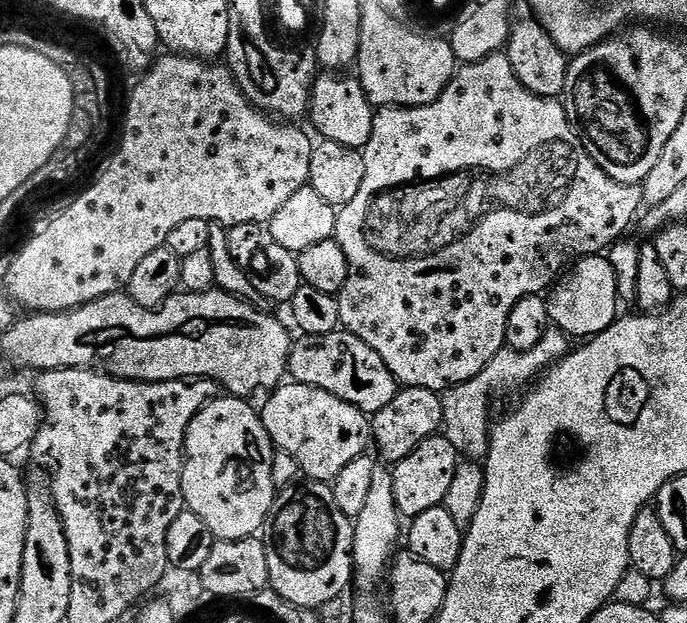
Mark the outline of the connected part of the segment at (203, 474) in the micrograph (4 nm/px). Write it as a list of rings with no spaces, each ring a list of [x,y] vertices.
[[[221,394],[210,401],[190,422],[184,439],[184,469],[182,470],[182,494],[187,511],[198,514],[206,526],[210,526],[217,541],[247,540],[255,537],[268,522],[277,489],[272,477],[274,445],[266,426],[260,420],[260,412],[252,409],[247,399]]]

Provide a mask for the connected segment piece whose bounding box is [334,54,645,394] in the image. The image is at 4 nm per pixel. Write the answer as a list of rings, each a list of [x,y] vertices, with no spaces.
[[[504,54],[487,56],[473,64],[464,64],[457,71],[456,75],[453,76],[452,81],[448,83],[444,93],[432,104],[418,106],[417,108],[379,109],[372,118],[370,142],[362,151],[364,153],[364,165],[366,166],[366,178],[362,178],[362,186],[358,189],[354,202],[350,202],[346,207],[339,209],[336,218],[336,234],[334,238],[340,243],[342,250],[345,251],[346,262],[348,263],[346,286],[342,286],[338,297],[340,301],[340,323],[343,331],[362,338],[362,342],[366,342],[366,346],[373,348],[378,354],[378,358],[382,358],[382,362],[386,362],[388,369],[396,375],[397,381],[409,388],[425,388],[431,392],[442,394],[447,388],[453,388],[470,378],[474,378],[474,374],[481,372],[486,366],[486,362],[490,362],[490,358],[494,358],[494,354],[498,354],[498,350],[505,348],[506,322],[510,318],[510,310],[514,310],[514,306],[518,306],[518,302],[522,302],[522,298],[547,293],[556,284],[558,277],[565,271],[566,266],[571,265],[577,257],[601,255],[605,249],[615,244],[617,240],[627,233],[624,231],[631,224],[633,227],[634,221],[641,215],[642,209],[645,207],[643,187],[638,184],[619,184],[614,178],[607,176],[602,170],[602,166],[598,166],[598,162],[594,162],[594,158],[590,158],[590,154],[584,149],[584,142],[580,139],[580,133],[576,131],[570,122],[568,112],[564,109],[563,103],[559,99],[550,96],[539,96],[530,90],[526,90],[526,86],[522,86],[522,82],[518,82],[518,74],[514,74],[507,55]]]

